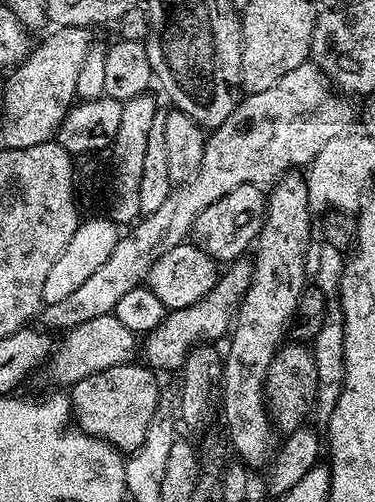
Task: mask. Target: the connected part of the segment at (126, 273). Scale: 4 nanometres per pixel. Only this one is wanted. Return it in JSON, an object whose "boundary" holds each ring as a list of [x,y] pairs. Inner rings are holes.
{"boundary":[[[312,60],[303,62],[291,72],[287,72],[285,76],[272,84],[271,88],[254,94],[246,93],[238,101],[235,112],[231,112],[231,116],[227,116],[227,120],[223,120],[223,124],[216,126],[206,137],[203,160],[199,164],[197,175],[188,182],[170,189],[167,200],[163,200],[163,204],[159,204],[155,212],[144,215],[136,225],[126,229],[118,237],[115,252],[111,252],[107,264],[102,264],[90,278],[83,284],[79,284],[79,288],[75,288],[71,296],[50,302],[42,309],[39,318],[40,321],[45,321],[44,329],[49,332],[54,332],[53,330],[68,332],[87,320],[95,320],[95,316],[112,314],[115,304],[119,304],[119,300],[126,292],[131,292],[131,288],[142,285],[148,279],[151,264],[155,264],[159,256],[163,256],[165,252],[171,252],[171,248],[175,248],[192,235],[195,220],[199,212],[203,212],[203,208],[211,208],[215,200],[223,200],[227,192],[243,184],[269,188],[286,174],[298,168],[308,167],[309,162],[315,160],[319,148],[327,144],[327,140],[335,140],[335,136],[346,133],[352,127],[349,125],[355,122],[355,110],[349,107],[349,102],[348,97],[338,96],[335,93],[325,73]]]}

